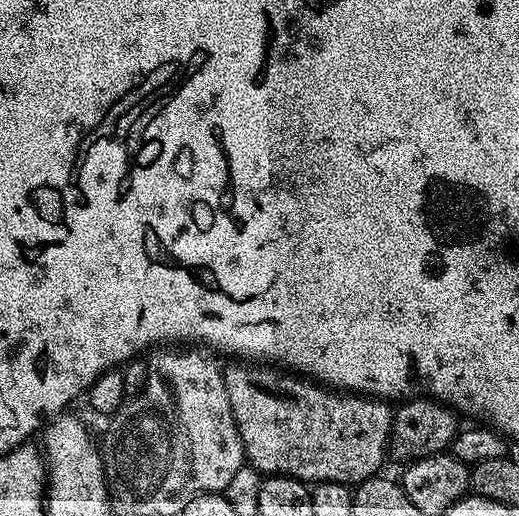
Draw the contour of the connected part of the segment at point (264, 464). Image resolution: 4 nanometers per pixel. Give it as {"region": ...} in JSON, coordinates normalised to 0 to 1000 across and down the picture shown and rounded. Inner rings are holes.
{"region":[[[462,698],[449,702],[455,702],[449,709],[434,707],[430,711],[432,742],[435,744],[435,767],[443,767],[443,791],[451,798],[455,828],[462,839],[462,853],[470,862],[470,886],[480,905],[486,901],[489,909],[503,911],[503,921],[509,922],[549,919],[553,926],[576,926],[578,932],[595,938],[613,934],[692,938],[719,924],[730,913],[724,909],[738,899],[740,880],[744,888],[744,882],[750,878],[751,851],[755,847],[759,795],[746,777],[715,767],[696,767],[684,760],[657,760],[645,752],[634,752],[592,729],[572,729],[568,723],[557,721],[547,713],[526,713],[516,705],[472,705]]]}

